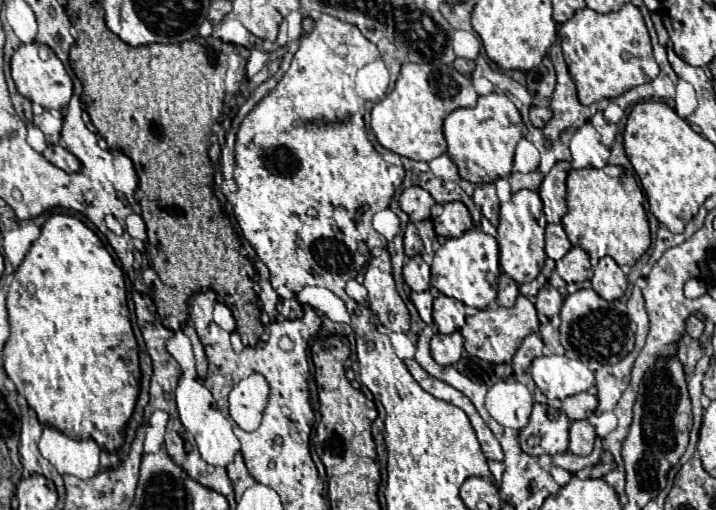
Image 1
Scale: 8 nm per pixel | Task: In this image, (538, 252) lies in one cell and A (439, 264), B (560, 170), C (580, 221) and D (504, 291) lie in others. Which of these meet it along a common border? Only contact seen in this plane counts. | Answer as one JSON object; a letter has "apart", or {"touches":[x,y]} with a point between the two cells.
{"A":{"touches":[499,254]},"B":{"touches":[542,207]},"C":"apart","D":{"touches":[510,278]}}

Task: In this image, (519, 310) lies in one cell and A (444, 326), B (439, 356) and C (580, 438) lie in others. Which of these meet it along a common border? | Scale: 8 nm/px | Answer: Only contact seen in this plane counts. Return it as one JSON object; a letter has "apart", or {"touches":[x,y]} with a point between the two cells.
{"A":{"touches":[463,325]},"B":{"touches":[463,342]},"C":"apart"}

